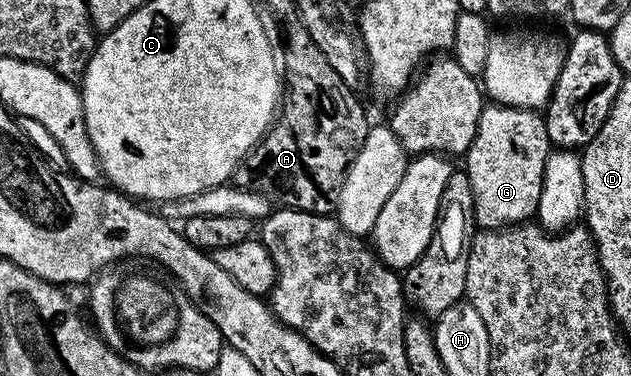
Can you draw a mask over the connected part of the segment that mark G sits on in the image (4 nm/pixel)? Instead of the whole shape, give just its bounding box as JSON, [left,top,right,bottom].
[466,104,550,230]

